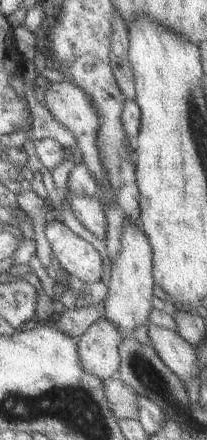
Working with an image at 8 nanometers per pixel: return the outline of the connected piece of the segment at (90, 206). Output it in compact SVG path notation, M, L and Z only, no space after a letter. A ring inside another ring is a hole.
M67 190L65 198L74 219L82 224L90 234L94 234L99 240L104 241L107 225L101 202L97 196L72 194L70 190Z

